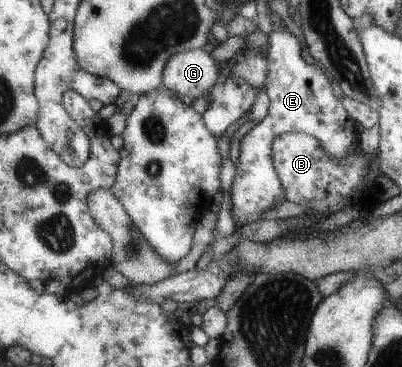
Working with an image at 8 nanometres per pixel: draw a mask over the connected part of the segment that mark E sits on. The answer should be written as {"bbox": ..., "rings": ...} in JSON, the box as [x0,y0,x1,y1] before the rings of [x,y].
{"bbox":[231,19,359,228],"rings":[[[275,19],[273,26],[267,55],[269,72],[263,85],[271,99],[269,114],[241,139],[239,166],[233,180],[231,217],[237,228],[259,220],[265,210],[285,200],[284,187],[274,165],[273,145],[277,136],[290,132],[307,133],[318,138],[326,151],[337,159],[351,154],[351,149],[359,140],[359,133],[351,127],[351,116],[343,106],[338,89],[327,71],[303,60],[301,52],[304,46],[299,38],[287,32],[280,20]]]}

